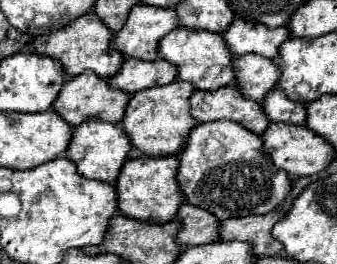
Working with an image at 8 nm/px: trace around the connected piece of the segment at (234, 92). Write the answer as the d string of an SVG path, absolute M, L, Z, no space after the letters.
M226 85L212 93L194 91L190 105L192 105L192 117L198 123L228 119L242 123L246 129L258 135L262 135L270 123L260 103L242 97L236 85Z

